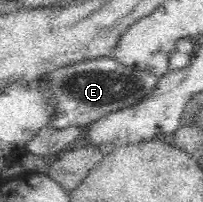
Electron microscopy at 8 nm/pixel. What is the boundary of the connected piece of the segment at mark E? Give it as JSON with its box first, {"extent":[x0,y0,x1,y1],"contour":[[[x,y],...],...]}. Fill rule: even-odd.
{"extent":[46,58,160,128],"contour":[[[96,58],[83,61],[76,66],[68,66],[58,70],[58,74],[46,76],[52,82],[52,95],[58,101],[56,116],[50,126],[64,128],[70,125],[90,125],[105,114],[116,112],[128,106],[138,104],[148,94],[152,94],[160,82],[160,76],[138,72],[138,70],[122,66],[110,58]]]}

